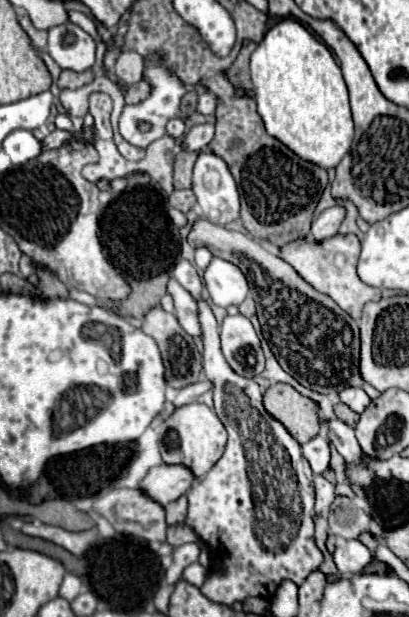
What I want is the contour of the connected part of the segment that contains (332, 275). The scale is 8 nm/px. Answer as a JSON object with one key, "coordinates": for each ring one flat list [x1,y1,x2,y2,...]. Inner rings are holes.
{"coordinates":[[338,233,338,235,324,239,324,241,296,239,296,241,282,245,278,249,278,255,286,263,290,263,296,269,296,273,306,283,310,283,316,291,332,297,340,305,340,309,344,309,352,319,360,319,362,307,368,301,380,299,380,289,362,283,358,273,356,273,356,263,358,263,358,255,360,255,360,241,352,233,348,233,348,235]]}

